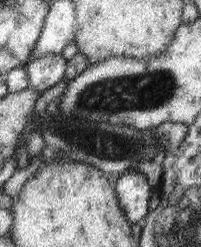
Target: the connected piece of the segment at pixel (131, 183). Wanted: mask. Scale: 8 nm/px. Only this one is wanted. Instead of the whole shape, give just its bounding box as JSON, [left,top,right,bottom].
[116,172,154,224]

